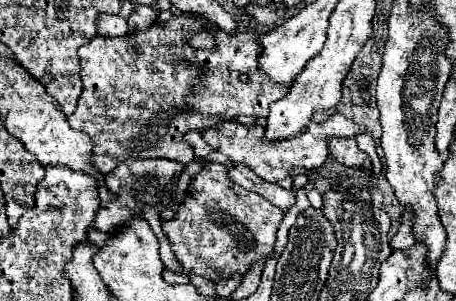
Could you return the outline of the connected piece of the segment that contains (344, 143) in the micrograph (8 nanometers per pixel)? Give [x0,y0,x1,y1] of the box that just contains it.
[330,139,372,171]

